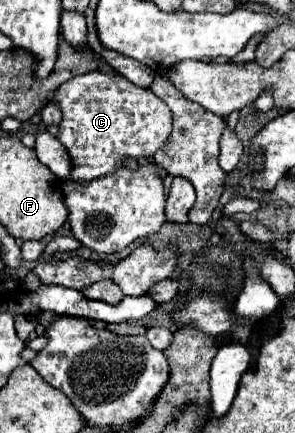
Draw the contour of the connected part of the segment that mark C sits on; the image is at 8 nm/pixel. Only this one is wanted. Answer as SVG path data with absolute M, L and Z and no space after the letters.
M89 72L67 80L55 90L53 102L59 102L63 120L57 140L71 156L73 170L63 182L85 184L113 174L129 158L147 158L167 142L171 134L171 110L149 88L139 88L121 75Z

